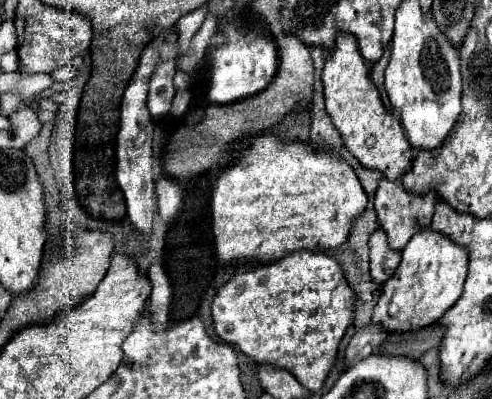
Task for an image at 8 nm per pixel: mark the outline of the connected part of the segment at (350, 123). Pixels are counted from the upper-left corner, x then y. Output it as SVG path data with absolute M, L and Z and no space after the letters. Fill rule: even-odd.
M338 35L334 51L328 53L324 73L326 111L340 131L346 149L368 169L384 173L390 181L412 169L412 147L404 137L404 127L396 127L396 117L382 105L380 93L370 81L368 65L356 47L354 35Z

